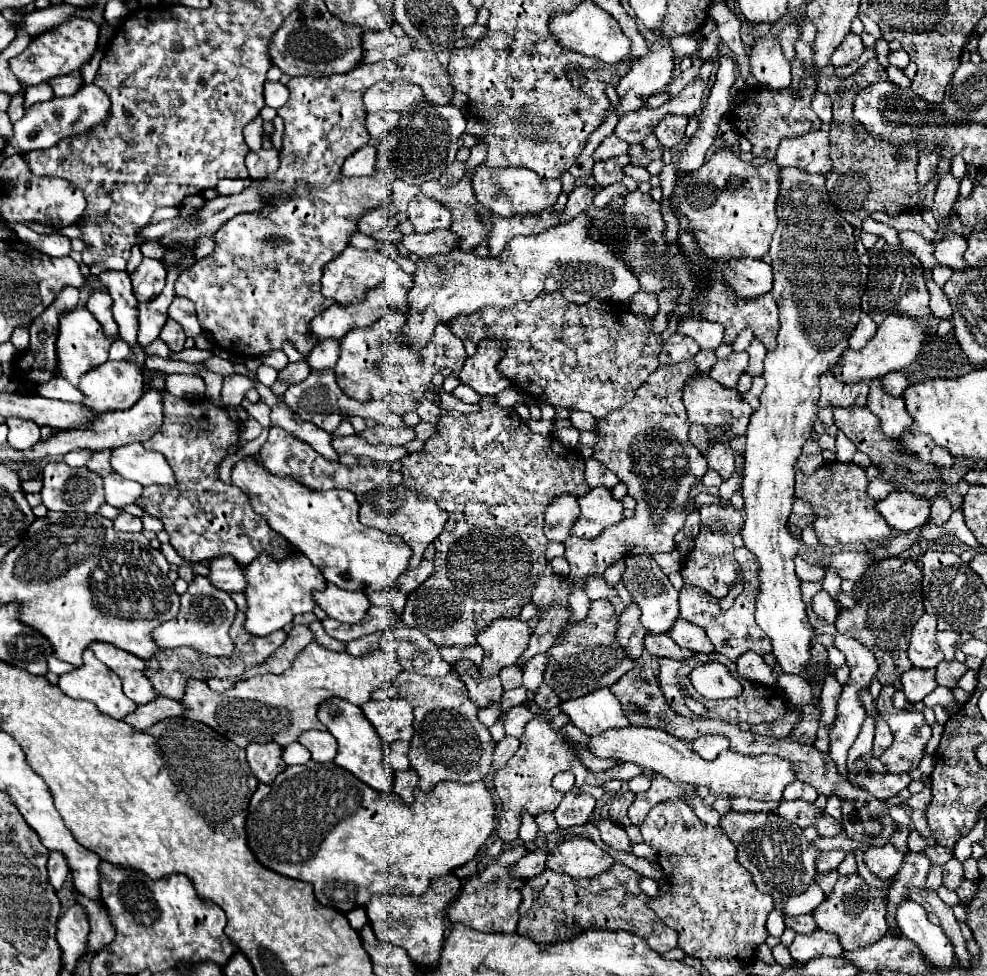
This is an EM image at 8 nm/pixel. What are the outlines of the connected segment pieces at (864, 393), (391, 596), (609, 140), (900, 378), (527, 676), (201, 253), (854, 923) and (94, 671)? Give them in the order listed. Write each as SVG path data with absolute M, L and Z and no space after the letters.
M824 373L820 377L820 399L818 407L852 407L852 405L866 405L868 397L868 383L856 383L856 385L846 385L840 383L838 379L832 377L832 373Z
M384 589L384 591L378 591L374 595L368 597L372 605L384 605L384 607L392 607L396 609L396 615L400 617L402 611L404 611L404 603L406 603L406 595L396 591L396 589Z
M608 135L598 145L598 149L594 151L594 161L606 161L606 159L616 157L616 155L622 155L622 153L628 153L628 143L626 141L620 141L616 135Z
M900 371L888 373L882 377L882 389L884 389L884 393L888 393L892 397L902 397L906 387L908 387L908 379Z
M538 653L536 657L532 657L532 661L528 661L526 669L524 669L524 687L534 691L538 689L538 685L542 683L542 675L544 669L548 665L548 655L546 653Z
M201 237L200 241L198 241L198 247L194 250L194 258L196 259L196 262L210 255L213 249L214 249L214 238Z
M858 873L838 877L838 881L836 881L836 885L832 889L832 895L826 897L814 909L814 919L816 919L816 925L820 929L836 933L846 951L866 947L866 945L872 945L872 943L880 941L880 937L884 937L888 933L886 895L880 889L866 885L864 879Z
M90 649L84 651L84 665L82 667L60 675L58 687L72 699L88 699L88 701L96 703L102 713L106 713L114 719L123 719L138 706L123 693L122 683L116 677L116 673L112 673L112 669L108 669L102 661L98 661Z

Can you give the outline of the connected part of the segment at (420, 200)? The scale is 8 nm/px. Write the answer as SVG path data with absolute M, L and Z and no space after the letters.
M418 193L408 205L408 217L416 233L428 233L434 229L450 229L452 219L446 205L438 203L424 193Z

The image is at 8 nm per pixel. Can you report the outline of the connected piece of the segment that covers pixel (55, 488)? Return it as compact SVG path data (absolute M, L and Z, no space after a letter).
M48 463L42 469L42 499L50 511L96 513L104 503L102 479L86 467L70 469L66 463Z

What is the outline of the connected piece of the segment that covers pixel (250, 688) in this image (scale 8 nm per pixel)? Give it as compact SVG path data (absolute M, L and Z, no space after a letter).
M310 643L296 655L284 673L266 673L246 681L242 679L222 693L212 691L206 681L188 679L186 693L182 697L184 717L216 729L242 749L254 741L276 741L286 747L294 743L302 731L324 729L316 719L316 709L326 697L342 697L354 705L362 705L370 701L370 693L376 687L384 687L388 681L396 679L400 671L402 667L396 661L396 653L388 653L384 649L378 649L368 657L352 657L348 653L336 653L318 643Z

